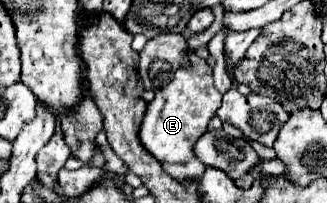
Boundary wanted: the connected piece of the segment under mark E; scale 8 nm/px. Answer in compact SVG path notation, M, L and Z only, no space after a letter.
M186 48L186 56L190 64L174 74L174 80L156 92L156 98L148 104L146 116L140 126L140 140L144 148L162 162L164 170L172 178L194 178L198 180L202 176L202 170L206 168L192 152L194 142L206 132L208 122L216 114L222 94L212 84L212 68L206 60L198 58L192 48Z

